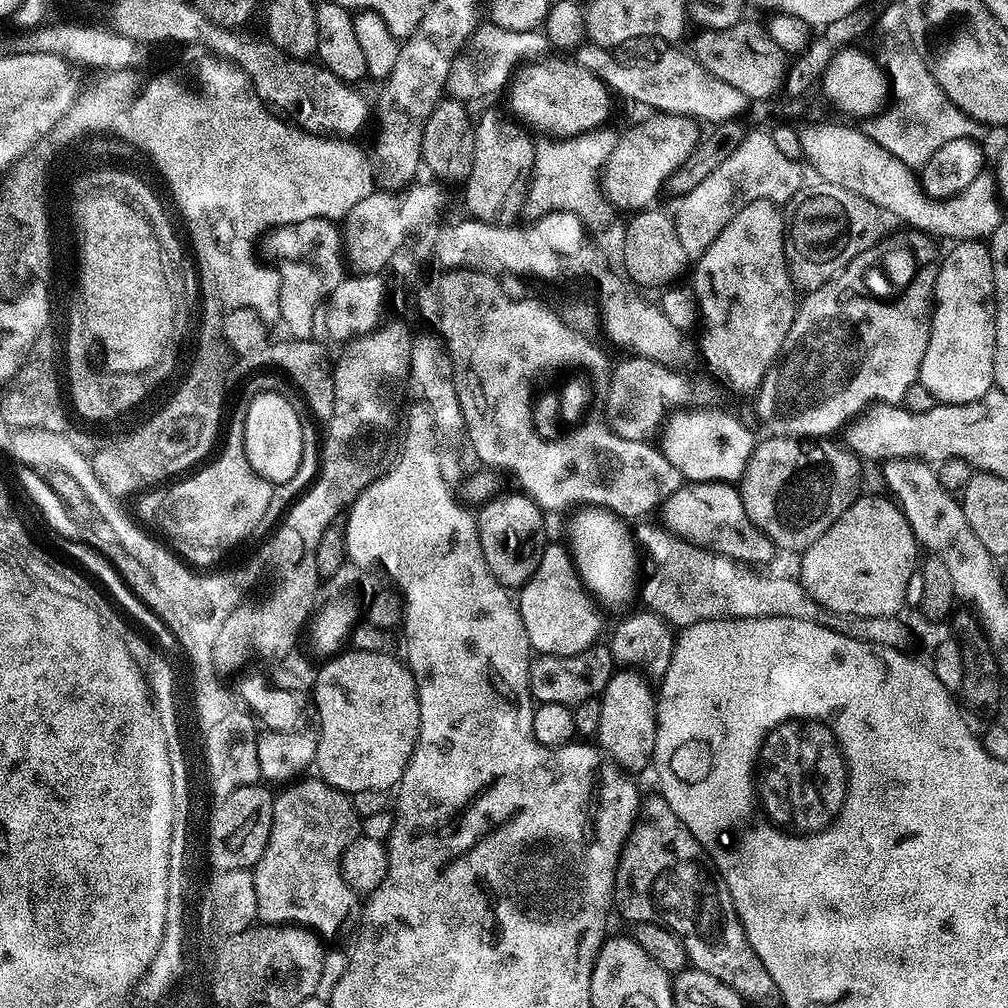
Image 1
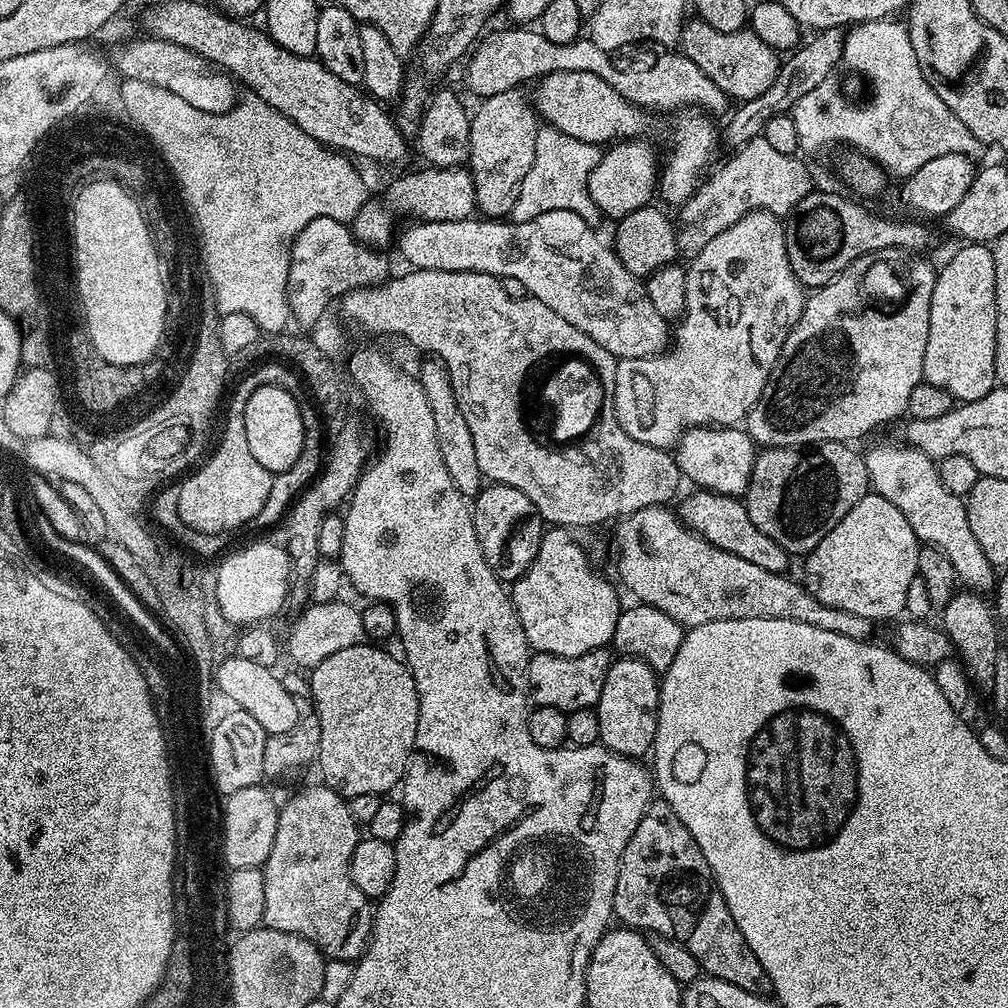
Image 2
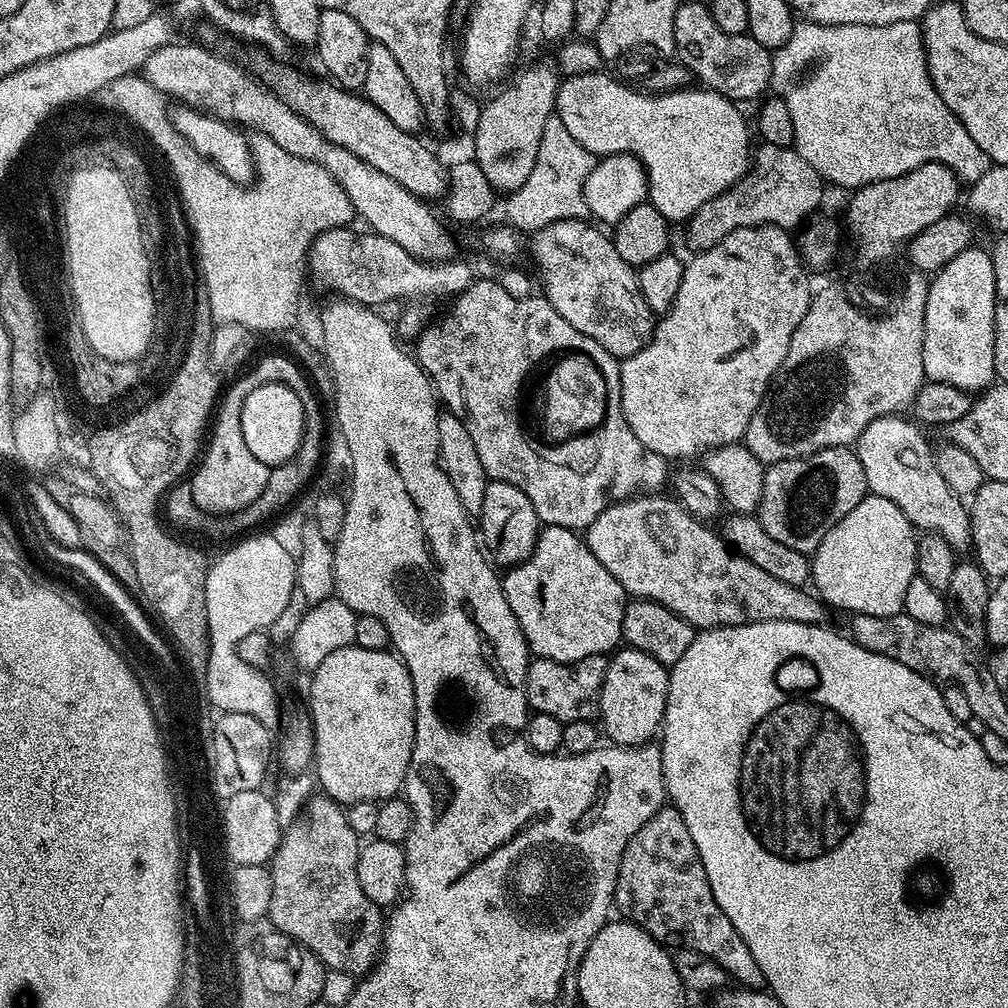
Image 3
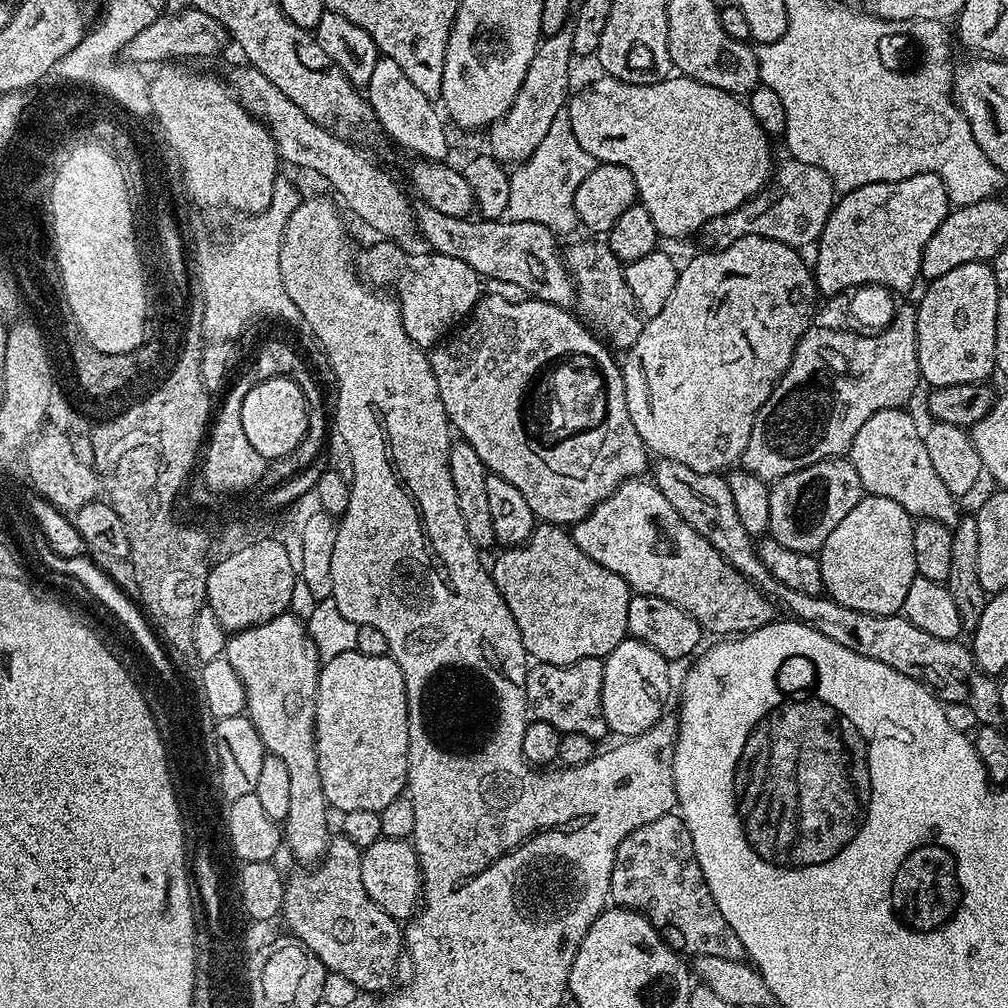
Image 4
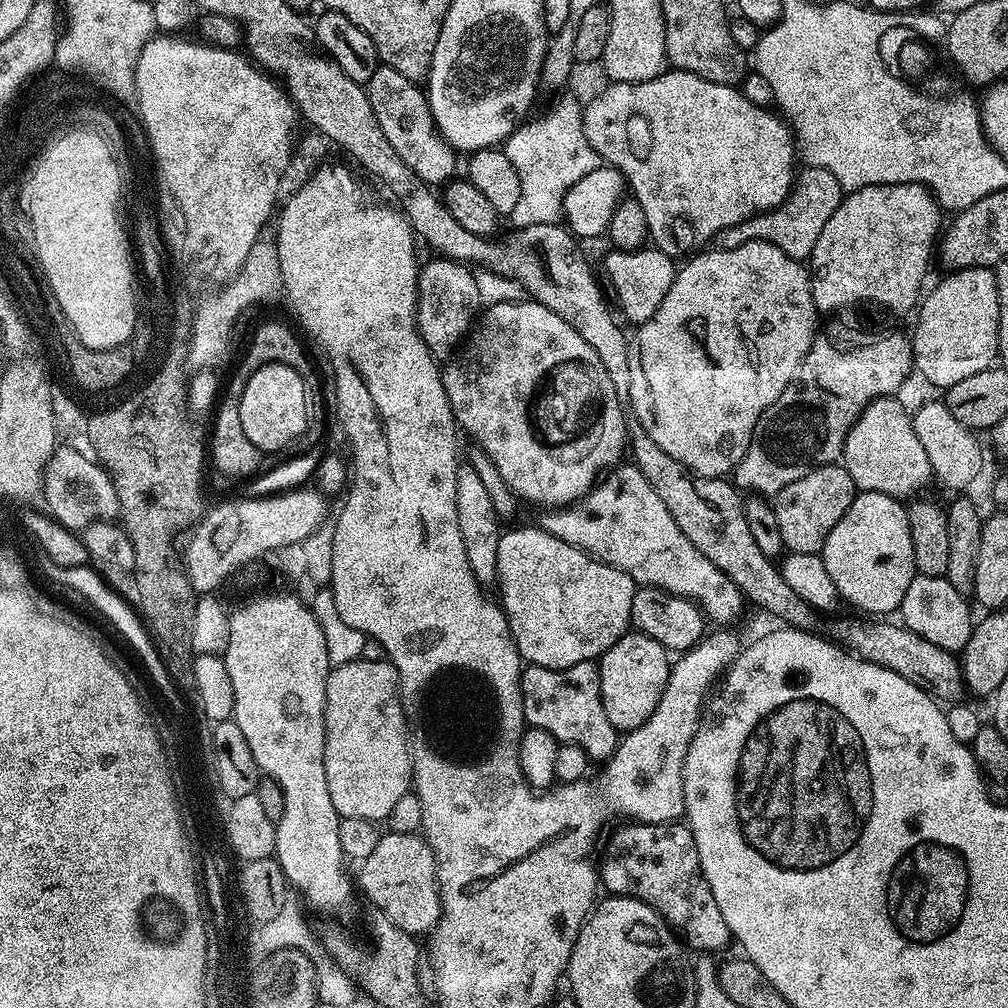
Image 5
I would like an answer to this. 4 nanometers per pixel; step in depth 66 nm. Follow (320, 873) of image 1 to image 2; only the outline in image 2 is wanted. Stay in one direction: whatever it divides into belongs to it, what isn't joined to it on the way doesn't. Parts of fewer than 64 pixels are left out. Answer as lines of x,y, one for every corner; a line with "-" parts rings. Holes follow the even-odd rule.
323,782
296,792
278,808
278,830
274,830
274,847
264,867
265,928
293,932
313,941
329,961
355,962
364,955
372,935
373,905
348,873
354,846
362,839
362,828
351,813
349,801

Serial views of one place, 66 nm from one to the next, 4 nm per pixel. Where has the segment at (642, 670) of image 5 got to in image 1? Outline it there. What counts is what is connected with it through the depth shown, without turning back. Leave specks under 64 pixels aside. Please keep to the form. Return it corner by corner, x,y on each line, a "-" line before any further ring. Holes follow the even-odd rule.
616,670
613,671
610,682
606,682
599,698
602,718
598,721
595,739
603,755
628,774
649,767
656,741
657,693
653,685
635,670

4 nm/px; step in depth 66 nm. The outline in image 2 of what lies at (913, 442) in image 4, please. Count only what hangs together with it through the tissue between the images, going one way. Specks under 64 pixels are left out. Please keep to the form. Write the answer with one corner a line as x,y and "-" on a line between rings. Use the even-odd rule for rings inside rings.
907,442
900,444
876,444
863,453
871,491
902,510
921,545
942,550
950,558
950,566
954,566
961,585
980,594
991,593
998,576
992,573
994,565
982,554
982,546
978,546
978,538
970,530
967,503
942,486
937,461

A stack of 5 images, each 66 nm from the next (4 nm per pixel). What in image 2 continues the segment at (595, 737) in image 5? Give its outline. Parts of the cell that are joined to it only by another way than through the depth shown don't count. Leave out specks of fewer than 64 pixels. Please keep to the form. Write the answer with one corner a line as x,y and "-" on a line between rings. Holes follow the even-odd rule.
607,647
595,648
577,656
533,651
528,657
528,669
524,675
528,679
529,701
535,707
550,706
562,710
565,714
583,708
595,708
613,659
613,653

